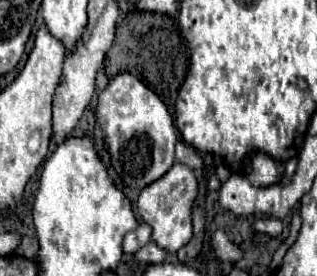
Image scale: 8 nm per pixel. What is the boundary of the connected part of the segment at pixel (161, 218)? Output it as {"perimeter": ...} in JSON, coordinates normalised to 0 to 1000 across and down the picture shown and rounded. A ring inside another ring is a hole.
{"perimeter":[[[552,587],[527,630],[445,688],[432,725],[438,783],[483,826],[483,870],[508,884],[508,899],[521,899],[527,913],[558,913],[603,870],[603,768],[621,725],[621,696],[628,667],[609,616],[571,587]]]}

